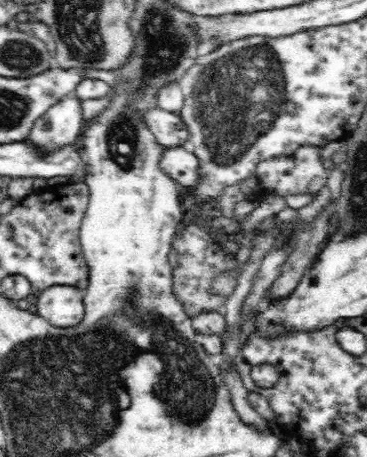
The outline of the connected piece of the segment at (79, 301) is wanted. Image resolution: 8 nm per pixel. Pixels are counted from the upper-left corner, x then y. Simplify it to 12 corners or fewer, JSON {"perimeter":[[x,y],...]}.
{"perimeter":[[52,285],[38,314],[55,329],[82,320],[84,290]]}

